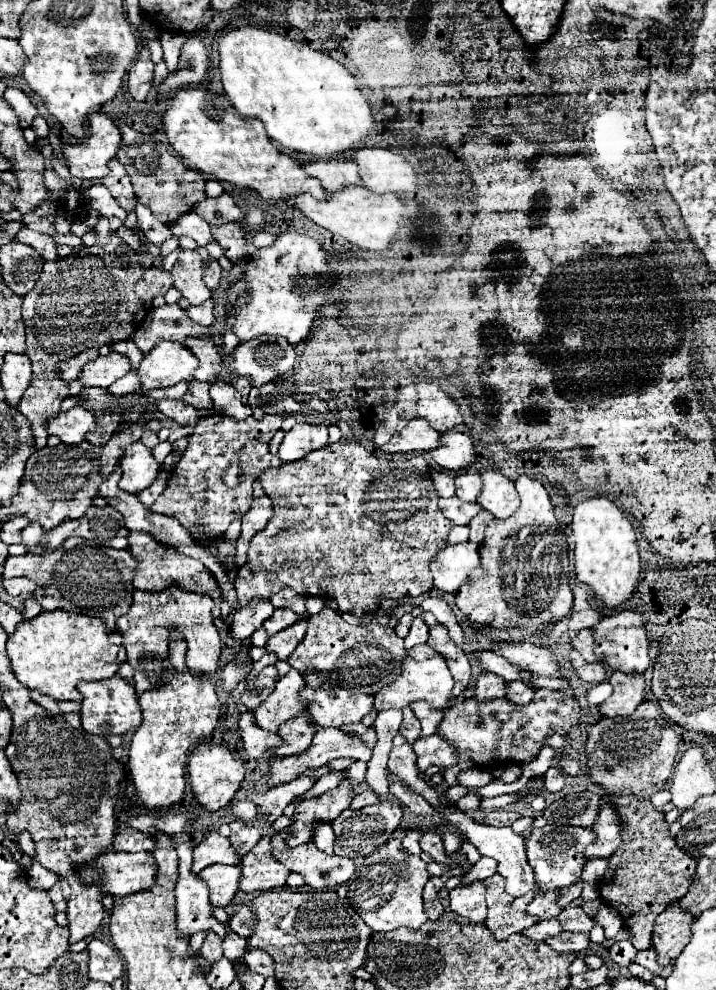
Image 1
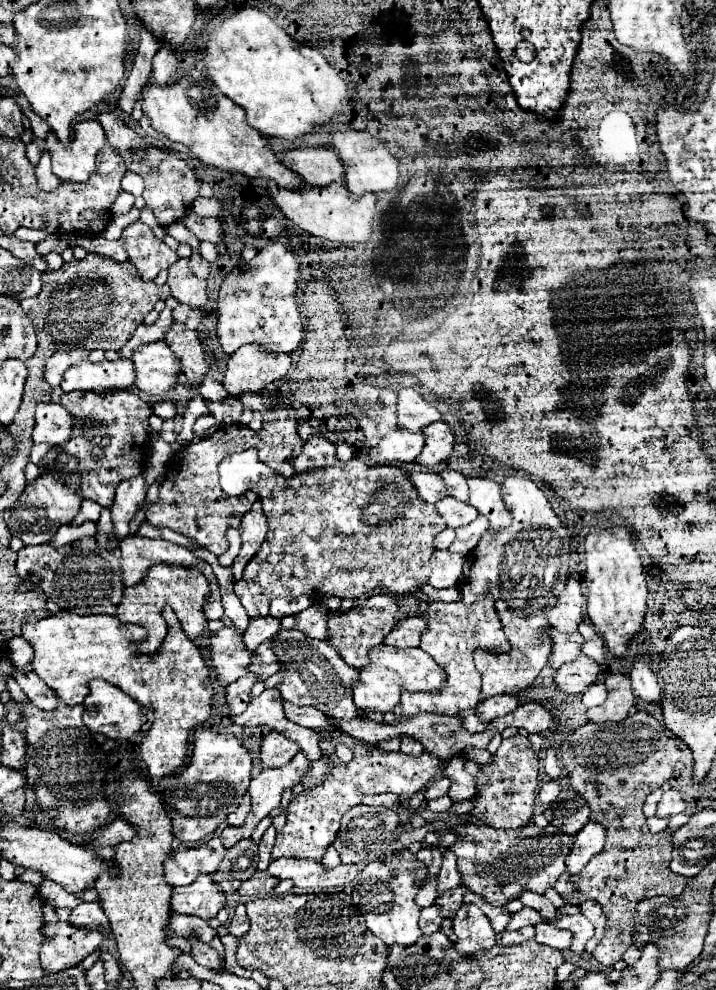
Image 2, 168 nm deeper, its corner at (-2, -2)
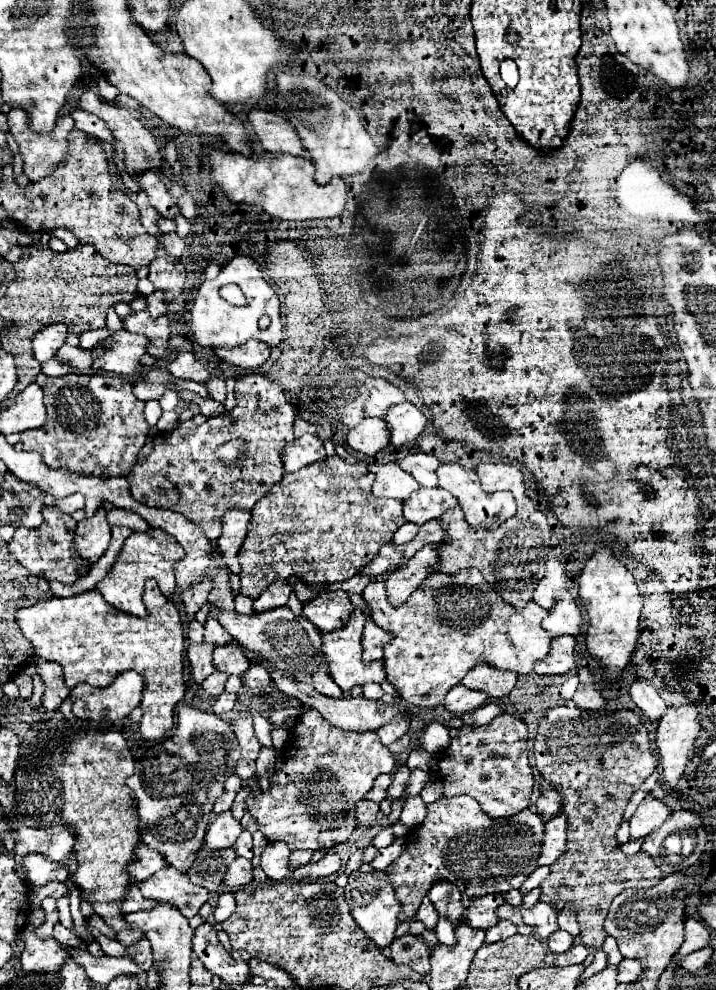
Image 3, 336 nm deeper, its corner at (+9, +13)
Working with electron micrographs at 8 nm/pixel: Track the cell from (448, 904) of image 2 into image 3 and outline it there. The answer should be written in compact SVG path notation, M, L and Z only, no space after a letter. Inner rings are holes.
M423 896L423 902L421 902L419 910L417 910L417 920L421 920L425 924L425 928L435 928L437 918L439 916L437 916L437 910L433 908L433 902L427 896Z

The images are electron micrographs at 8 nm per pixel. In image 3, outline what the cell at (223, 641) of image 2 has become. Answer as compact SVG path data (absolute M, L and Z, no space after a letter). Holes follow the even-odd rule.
M201 642L201 644L191 644L187 648L189 652L189 662L191 662L191 674L195 682L203 682L209 674L213 674L217 668L213 668L213 644Z

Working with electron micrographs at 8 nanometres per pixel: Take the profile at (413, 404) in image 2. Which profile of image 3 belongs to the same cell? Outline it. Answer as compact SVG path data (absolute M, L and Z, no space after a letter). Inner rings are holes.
M369 376L367 378L367 390L369 390L369 398L365 402L365 414L367 416L383 418L385 412L391 408L391 404L399 404L399 402L407 400L405 392L385 378Z

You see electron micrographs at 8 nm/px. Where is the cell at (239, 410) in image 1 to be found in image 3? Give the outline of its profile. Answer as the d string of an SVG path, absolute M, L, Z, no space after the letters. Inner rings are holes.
M179 352L171 360L171 364L167 366L167 370L175 378L193 380L193 382L209 382L209 378L211 378L211 374L207 372L207 368L191 352Z

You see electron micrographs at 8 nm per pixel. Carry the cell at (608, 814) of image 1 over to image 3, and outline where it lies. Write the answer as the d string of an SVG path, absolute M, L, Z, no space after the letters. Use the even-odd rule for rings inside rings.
M561 814L545 824L545 840L537 864L539 866L553 864L559 856L565 854L565 844L567 844L567 820L565 814Z

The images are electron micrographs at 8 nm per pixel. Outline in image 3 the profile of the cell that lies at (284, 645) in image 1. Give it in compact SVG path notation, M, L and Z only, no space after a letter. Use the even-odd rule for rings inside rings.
M229 642L225 646L217 646L213 652L213 664L217 666L217 670L225 672L225 674L235 674L235 676L243 676L251 662L245 656L243 648L237 642Z

